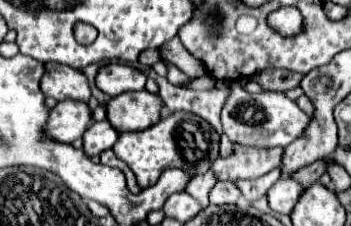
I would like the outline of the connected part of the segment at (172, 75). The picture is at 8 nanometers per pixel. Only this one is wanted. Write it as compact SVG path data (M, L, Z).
M164 60L164 62L166 62L166 66L168 66L168 76L166 76L166 78L168 78L172 84L182 86L182 84L188 80L188 76L186 76L184 72L180 72L180 70L178 70L174 64L170 64L168 60Z

